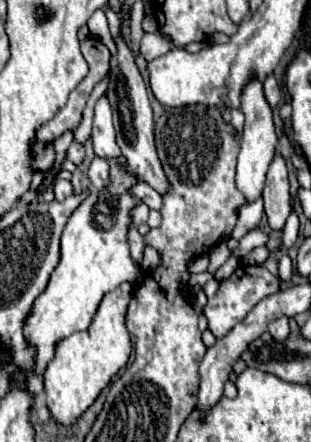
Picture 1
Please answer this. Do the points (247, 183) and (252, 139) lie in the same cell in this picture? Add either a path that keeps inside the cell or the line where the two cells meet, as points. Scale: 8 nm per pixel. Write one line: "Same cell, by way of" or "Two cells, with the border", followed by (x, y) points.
Same cell, by way of (246, 161)

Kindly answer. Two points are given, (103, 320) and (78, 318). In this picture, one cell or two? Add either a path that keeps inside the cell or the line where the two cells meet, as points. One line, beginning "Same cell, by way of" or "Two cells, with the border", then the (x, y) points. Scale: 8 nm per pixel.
Two cells, with the border (55, 350), (59, 340), (89, 328), (89, 324), (93, 321), (93, 316), (97, 313), (97, 308), (103, 296), (117, 288), (119, 284)

